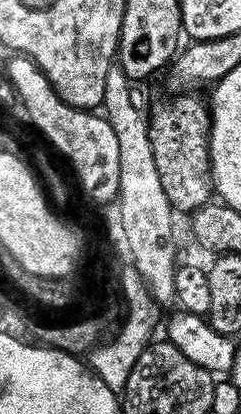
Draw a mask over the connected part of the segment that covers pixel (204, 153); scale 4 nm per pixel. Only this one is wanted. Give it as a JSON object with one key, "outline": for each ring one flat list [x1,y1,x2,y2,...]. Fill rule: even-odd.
{"outline":[[174,97,171,103,162,103,149,116,150,137,152,151,155,154,156,169,159,170,160,182,164,187,173,210,193,213,207,206,215,194,214,176,210,165,210,125,212,111,202,99,190,99,194,97]]}

